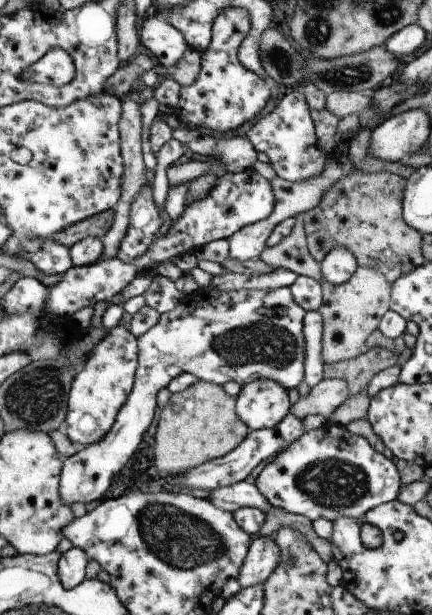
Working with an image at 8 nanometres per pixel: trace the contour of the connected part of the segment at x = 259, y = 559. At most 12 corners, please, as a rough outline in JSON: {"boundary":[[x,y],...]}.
{"boundary":[[273,538],[249,546],[236,578],[242,589],[262,585],[280,560]]}

